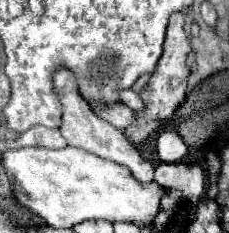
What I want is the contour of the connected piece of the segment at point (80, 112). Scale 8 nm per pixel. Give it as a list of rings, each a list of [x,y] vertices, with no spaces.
[[[58,67],[58,71],[54,73],[54,91],[56,91],[56,95],[58,95],[60,103],[62,103],[62,111],[64,111],[64,113],[62,113],[62,127],[60,127],[60,133],[62,133],[62,137],[68,141],[68,145],[80,147],[80,149],[84,149],[84,151],[90,151],[90,153],[102,157],[102,159],[110,159],[110,161],[114,161],[114,163],[120,163],[120,165],[128,167],[130,173],[134,175],[134,179],[140,181],[140,183],[152,181],[154,167],[152,167],[146,159],[142,159],[142,155],[138,153],[138,149],[134,149],[134,147],[130,145],[130,141],[126,141],[126,137],[124,137],[124,133],[122,133],[120,129],[116,129],[114,125],[110,125],[110,123],[98,119],[98,117],[90,111],[88,103],[86,103],[86,101],[80,97],[80,93],[78,93],[78,81],[76,81],[76,77],[74,77],[74,73],[72,73],[70,69]]]

